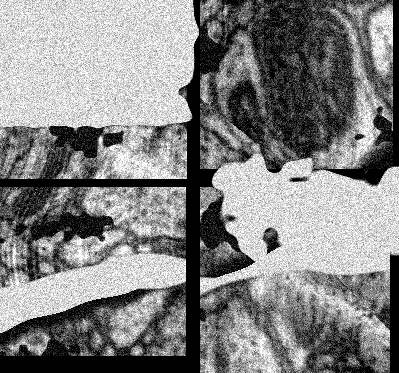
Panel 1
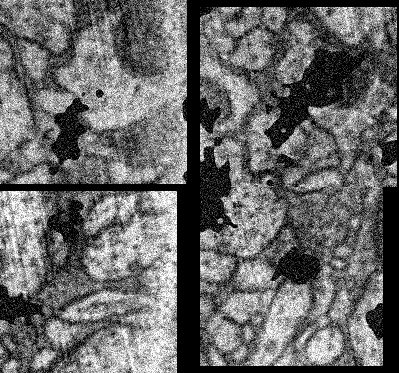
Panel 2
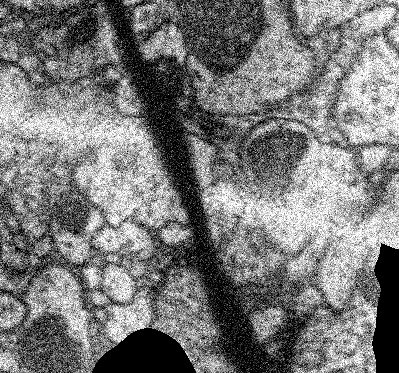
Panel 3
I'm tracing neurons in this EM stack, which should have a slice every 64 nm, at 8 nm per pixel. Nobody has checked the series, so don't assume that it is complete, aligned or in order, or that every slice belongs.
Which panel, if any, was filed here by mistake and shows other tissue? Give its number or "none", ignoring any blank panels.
none

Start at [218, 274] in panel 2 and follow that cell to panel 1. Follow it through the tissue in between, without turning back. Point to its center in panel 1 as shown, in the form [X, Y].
[82, 249]

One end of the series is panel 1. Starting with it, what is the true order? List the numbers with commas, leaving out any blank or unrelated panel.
1, 3, 2

